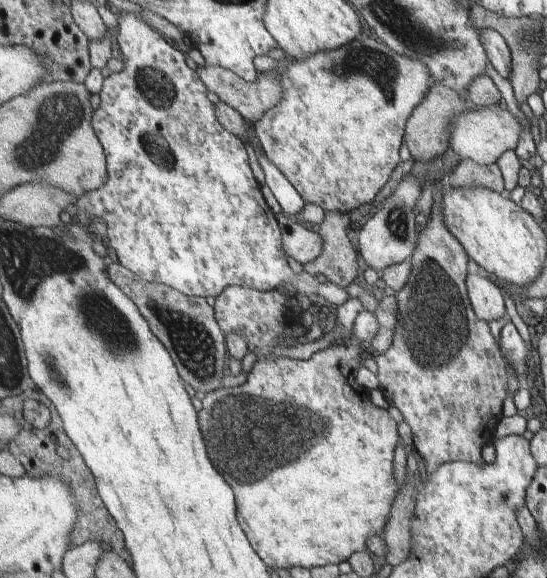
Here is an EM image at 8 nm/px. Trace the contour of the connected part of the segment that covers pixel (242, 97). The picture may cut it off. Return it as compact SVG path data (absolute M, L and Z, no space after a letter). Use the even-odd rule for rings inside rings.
M204 66L195 70L201 79L207 84L209 91L216 94L221 102L232 106L242 113L242 116L250 123L255 125L265 118L265 114L271 109L280 104L285 98L285 88L278 73L274 72L258 72L256 80L250 82L244 80L242 76L235 73L233 70L225 69L224 67Z

